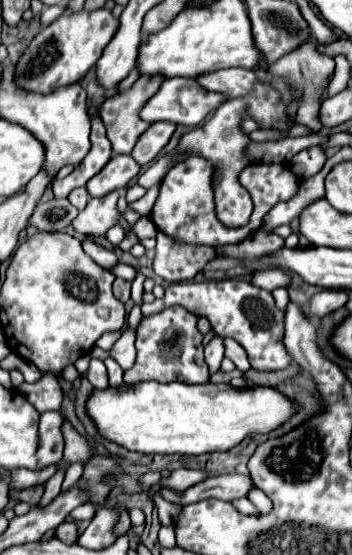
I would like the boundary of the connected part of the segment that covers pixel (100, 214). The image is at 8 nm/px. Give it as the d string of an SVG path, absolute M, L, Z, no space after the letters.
M109 192L101 198L91 198L87 208L77 214L73 228L83 236L105 236L105 232L115 226L121 218L117 210L119 192Z

